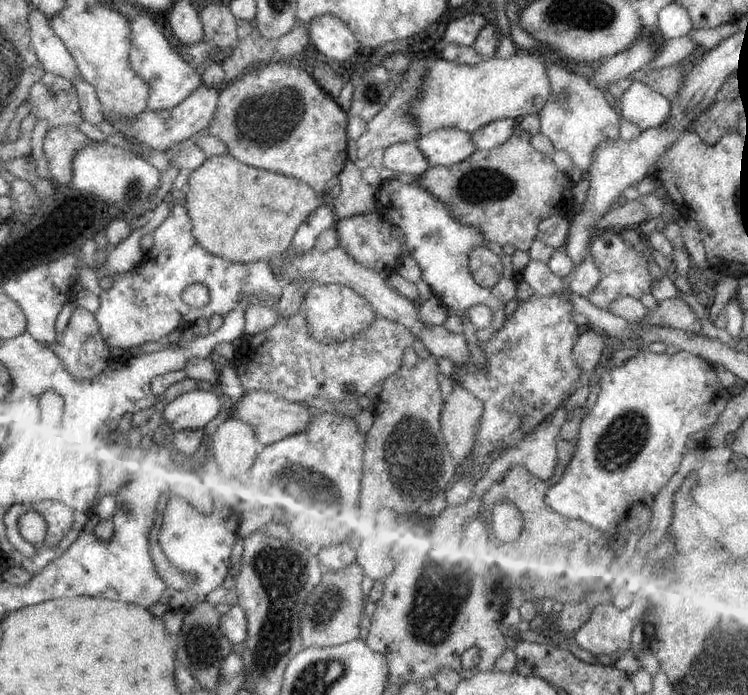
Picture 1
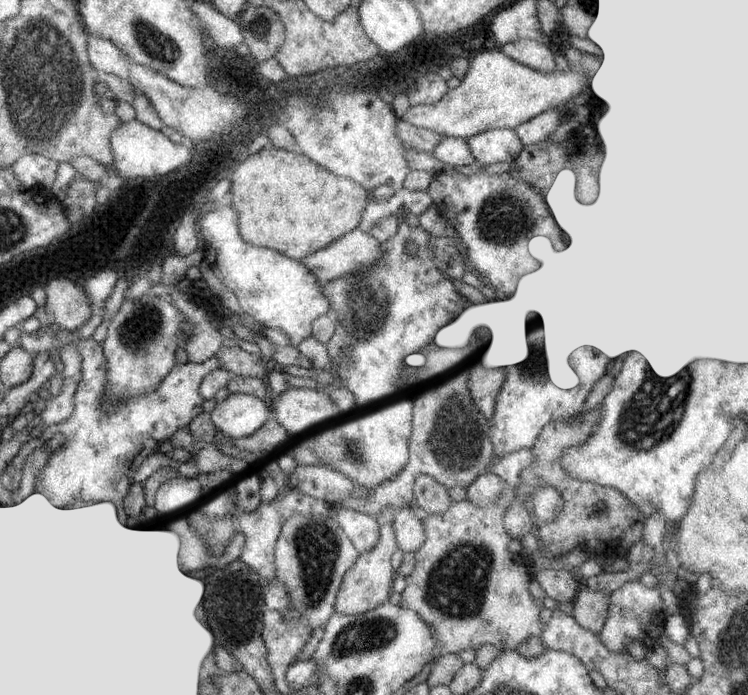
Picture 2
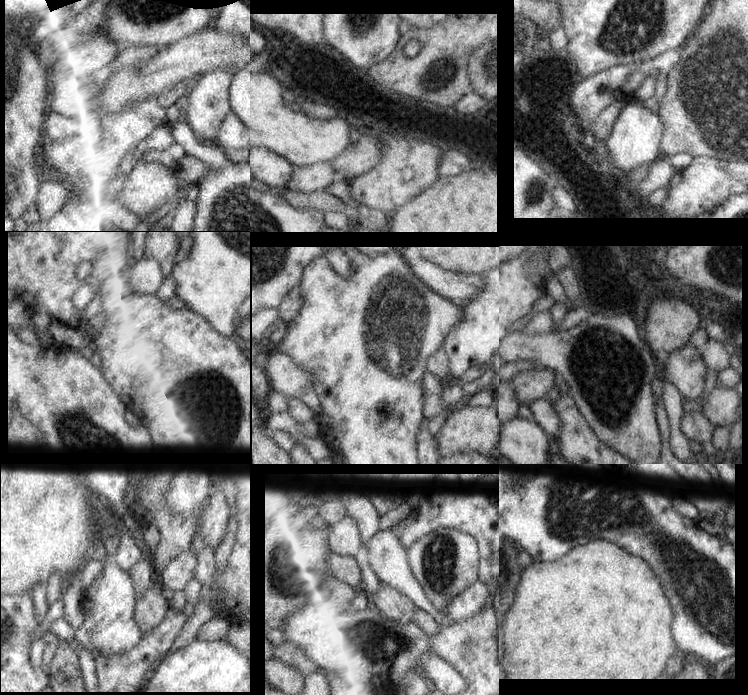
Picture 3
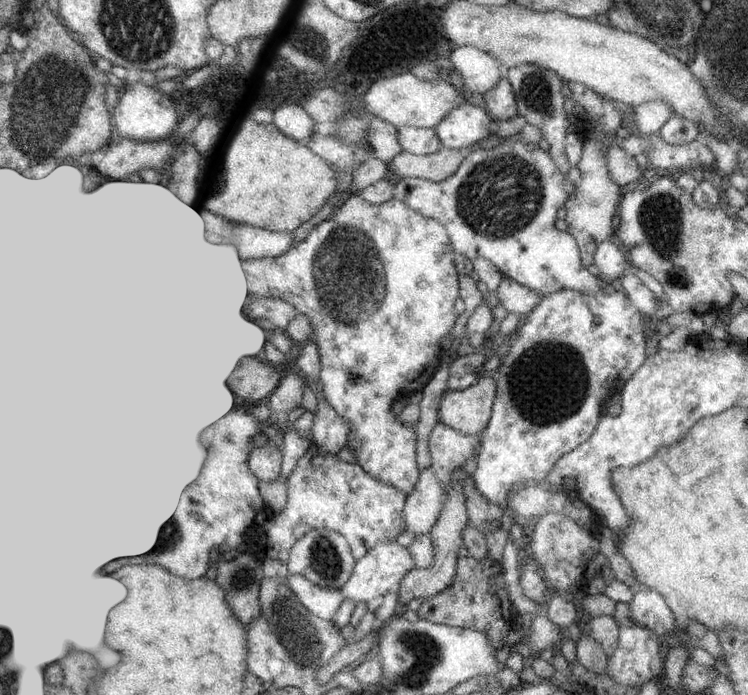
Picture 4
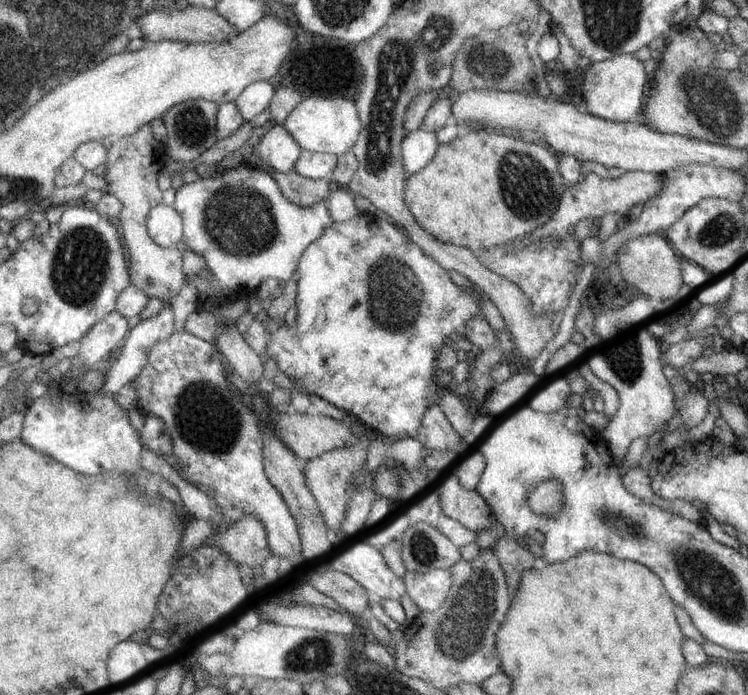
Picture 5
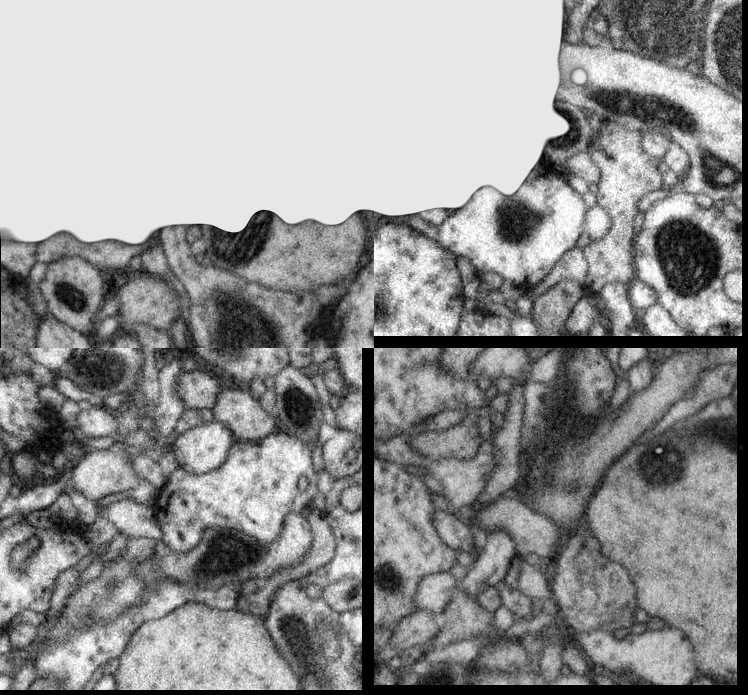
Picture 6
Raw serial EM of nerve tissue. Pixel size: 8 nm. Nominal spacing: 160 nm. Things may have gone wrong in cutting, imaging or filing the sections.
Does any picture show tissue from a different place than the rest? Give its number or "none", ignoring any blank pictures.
none

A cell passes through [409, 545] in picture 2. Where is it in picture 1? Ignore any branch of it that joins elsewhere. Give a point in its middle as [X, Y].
[376, 557]

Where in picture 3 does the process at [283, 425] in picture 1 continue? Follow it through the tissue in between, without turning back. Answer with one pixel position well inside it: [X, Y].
[472, 429]

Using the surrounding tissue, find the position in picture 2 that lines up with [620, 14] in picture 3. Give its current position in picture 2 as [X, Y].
[148, 17]

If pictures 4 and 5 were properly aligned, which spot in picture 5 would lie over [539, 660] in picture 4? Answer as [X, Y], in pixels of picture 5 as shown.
[224, 664]

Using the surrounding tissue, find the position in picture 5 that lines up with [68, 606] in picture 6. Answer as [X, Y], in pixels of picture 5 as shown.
[705, 547]

